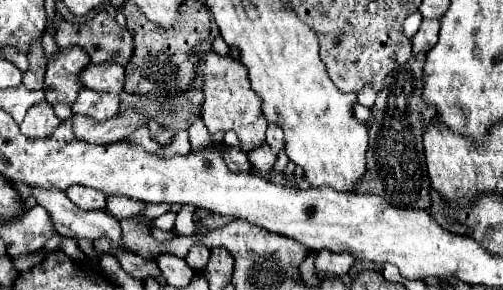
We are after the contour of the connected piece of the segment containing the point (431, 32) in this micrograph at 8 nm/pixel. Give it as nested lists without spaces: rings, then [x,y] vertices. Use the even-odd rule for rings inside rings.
[[[423,19],[421,29],[415,33],[413,41],[413,53],[427,53],[431,47],[435,47],[437,43],[437,35],[439,35],[439,19]]]

